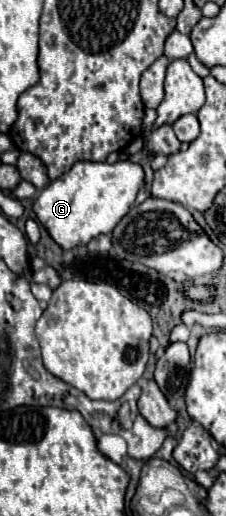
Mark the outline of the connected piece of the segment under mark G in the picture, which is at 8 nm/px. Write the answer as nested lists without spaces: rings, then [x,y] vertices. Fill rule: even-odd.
[[[77,162],[61,178],[49,182],[35,198],[33,210],[37,220],[47,228],[49,236],[63,248],[87,244],[91,238],[109,234],[115,224],[129,212],[139,188],[143,186],[143,170],[133,162]]]

